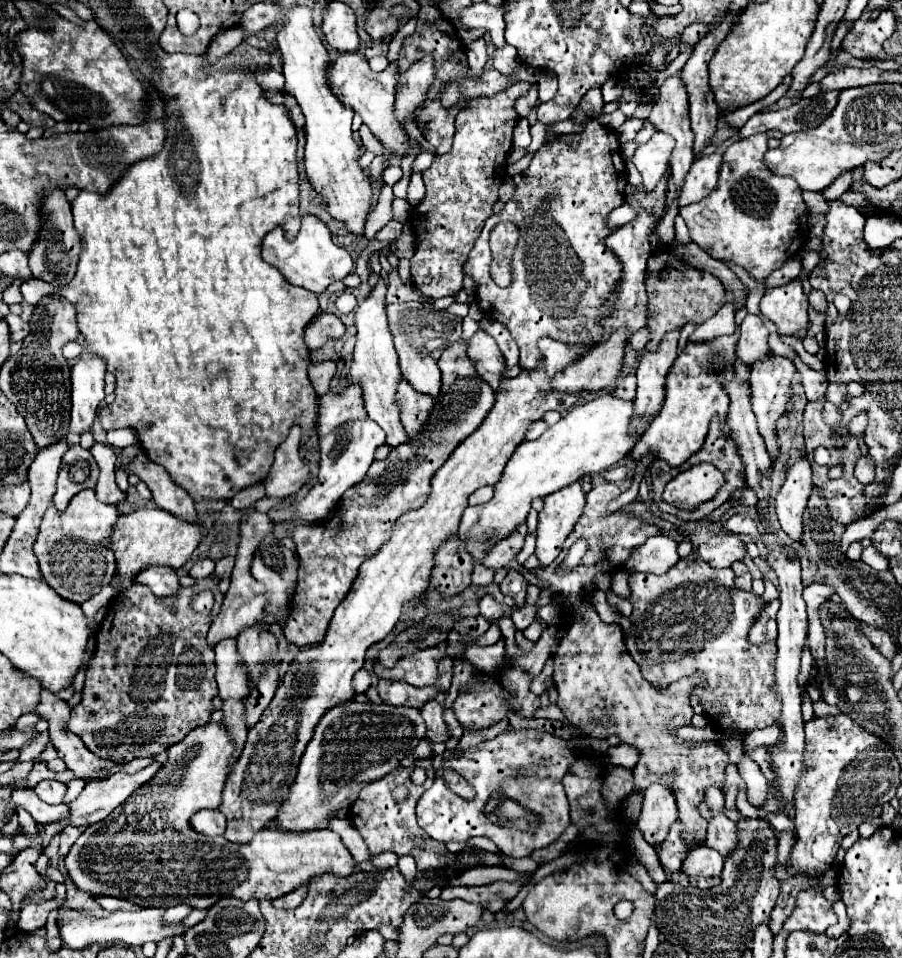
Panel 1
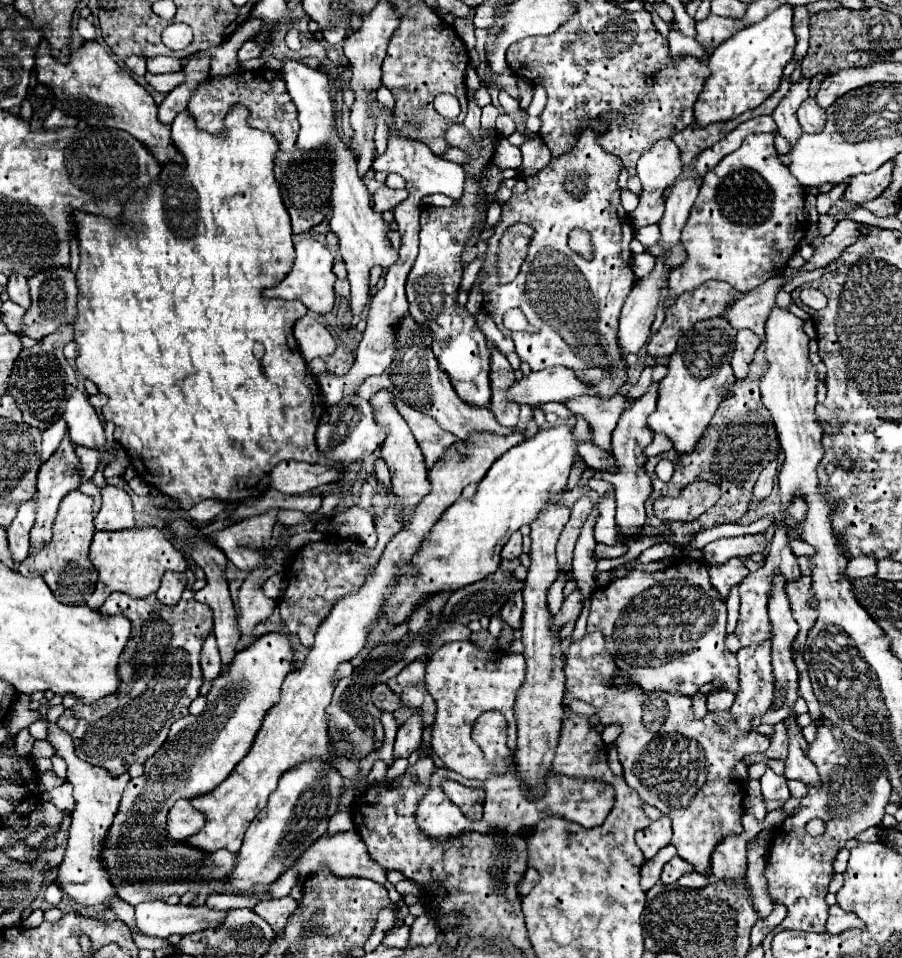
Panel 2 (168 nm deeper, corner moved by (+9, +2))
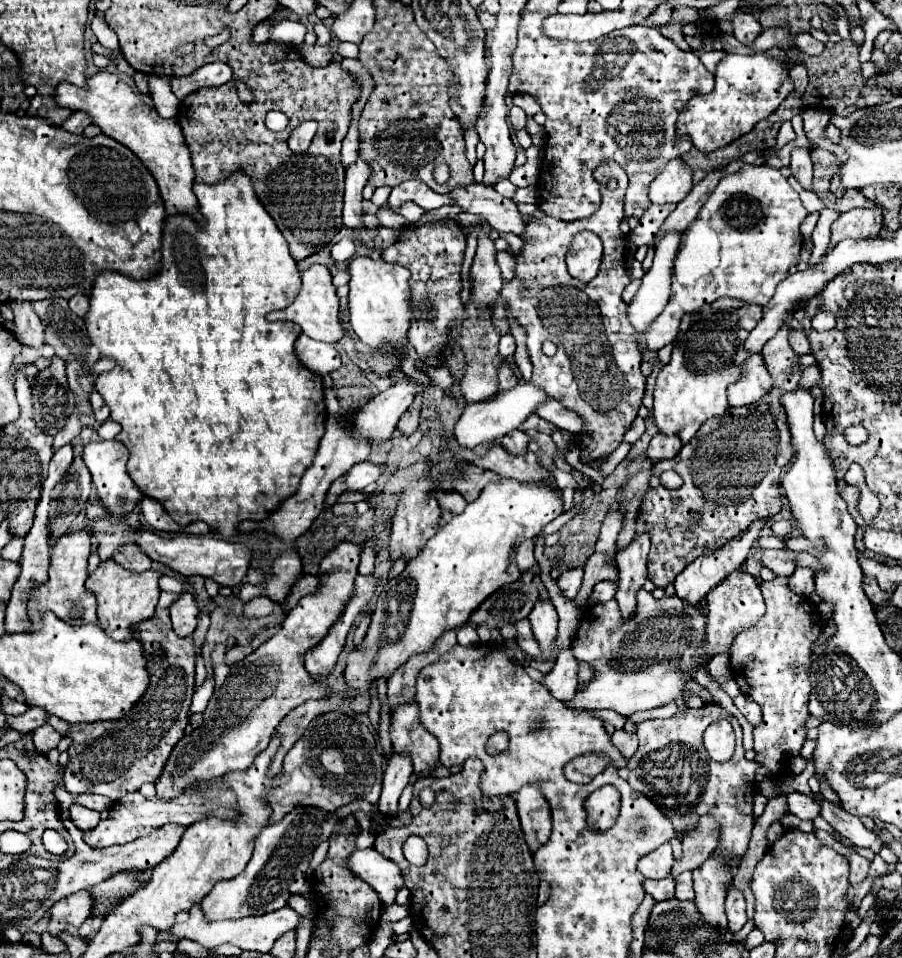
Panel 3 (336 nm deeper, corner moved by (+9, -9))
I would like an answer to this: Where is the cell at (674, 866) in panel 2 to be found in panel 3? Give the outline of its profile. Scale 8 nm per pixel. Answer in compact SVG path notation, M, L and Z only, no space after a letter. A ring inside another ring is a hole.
M672 878L644 880L644 892L650 894L656 902L670 900L670 898L674 898L674 880Z

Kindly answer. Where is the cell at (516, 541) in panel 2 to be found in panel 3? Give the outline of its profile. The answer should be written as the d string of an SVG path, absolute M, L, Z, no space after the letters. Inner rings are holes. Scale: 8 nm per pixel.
M526 540L516 548L516 562L518 562L522 572L536 564L536 560L534 560L534 540Z

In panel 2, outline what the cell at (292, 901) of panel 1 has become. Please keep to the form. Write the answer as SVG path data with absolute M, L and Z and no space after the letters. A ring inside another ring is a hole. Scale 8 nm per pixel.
M290 895L282 897L282 899L268 899L268 901L260 901L254 911L264 917L270 927L276 931L276 933L282 933L288 917L292 915L292 911L298 907L298 901L292 899Z

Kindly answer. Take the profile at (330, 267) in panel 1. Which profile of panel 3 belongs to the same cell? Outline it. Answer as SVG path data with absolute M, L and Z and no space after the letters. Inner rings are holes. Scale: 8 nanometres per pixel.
M314 264L308 270L302 272L302 290L298 294L298 298L284 310L280 312L270 312L266 316L266 320L274 322L274 320L288 320L288 322L296 322L302 332L306 336L310 336L312 340L320 340L320 342L338 342L344 336L344 328L340 324L340 300L336 296L336 288L332 284L332 276L328 272L326 266Z

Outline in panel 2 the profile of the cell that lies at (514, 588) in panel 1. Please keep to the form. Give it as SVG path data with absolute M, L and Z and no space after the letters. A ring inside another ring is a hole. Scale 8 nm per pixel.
M516 593L516 597L510 597L502 611L500 611L500 617L510 623L514 629L520 627L520 617L522 617L522 593Z

